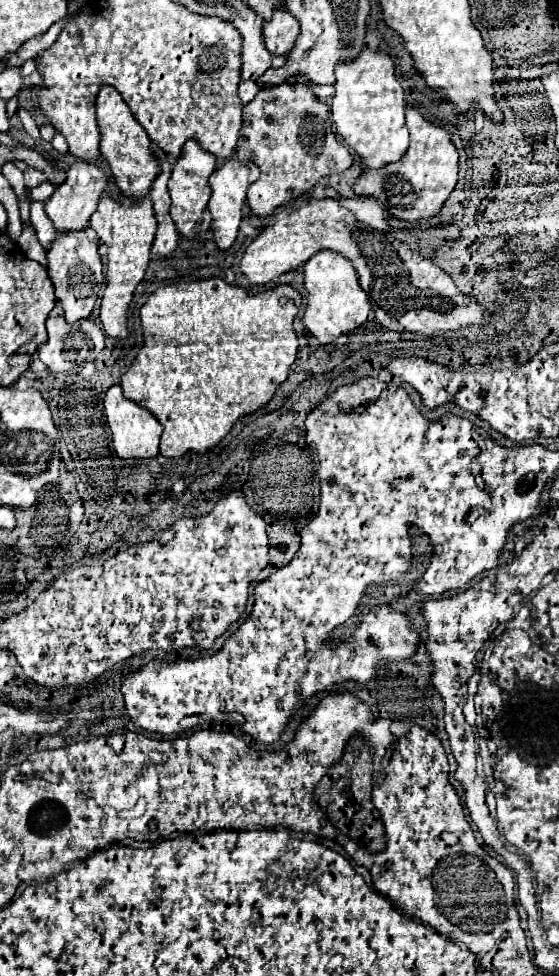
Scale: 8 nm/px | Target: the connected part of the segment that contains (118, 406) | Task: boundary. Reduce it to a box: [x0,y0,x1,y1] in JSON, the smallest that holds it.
[104,384,162,460]

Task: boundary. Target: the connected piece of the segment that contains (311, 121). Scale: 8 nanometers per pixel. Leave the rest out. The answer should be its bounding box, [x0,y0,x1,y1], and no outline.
[236,82,352,218]

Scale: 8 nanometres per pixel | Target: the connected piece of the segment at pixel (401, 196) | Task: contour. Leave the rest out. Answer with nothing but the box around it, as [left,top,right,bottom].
[354,106,458,220]

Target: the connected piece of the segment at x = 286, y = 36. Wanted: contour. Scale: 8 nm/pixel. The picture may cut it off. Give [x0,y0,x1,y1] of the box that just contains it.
[264,10,300,58]

